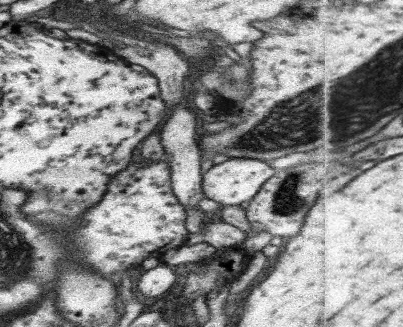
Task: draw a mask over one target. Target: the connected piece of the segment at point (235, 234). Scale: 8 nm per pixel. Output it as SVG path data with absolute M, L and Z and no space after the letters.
M206 219L201 226L202 233L190 233L184 244L192 246L198 242L206 242L215 249L224 249L234 246L245 240L245 232L226 222L213 222Z

